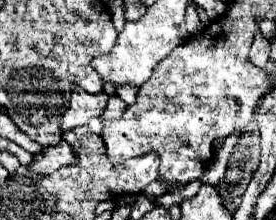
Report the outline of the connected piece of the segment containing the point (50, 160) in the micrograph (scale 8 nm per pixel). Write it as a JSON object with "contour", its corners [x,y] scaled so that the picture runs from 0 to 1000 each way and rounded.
{"contour":[[[221,641],[199,668],[163,668],[149,705],[127,705],[105,768],[156,805],[156,795],[185,795],[214,759],[264,750],[264,741],[279,741],[279,695],[264,686],[264,668],[243,641]]]}

